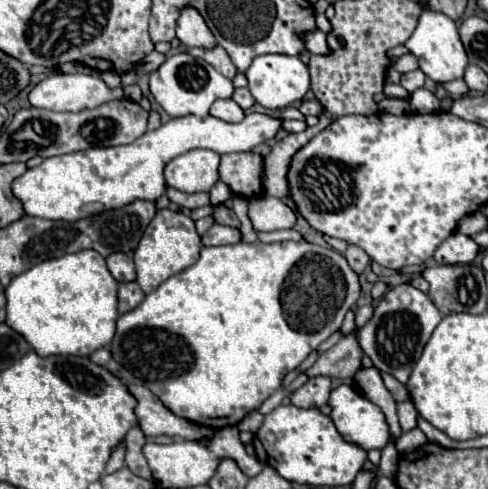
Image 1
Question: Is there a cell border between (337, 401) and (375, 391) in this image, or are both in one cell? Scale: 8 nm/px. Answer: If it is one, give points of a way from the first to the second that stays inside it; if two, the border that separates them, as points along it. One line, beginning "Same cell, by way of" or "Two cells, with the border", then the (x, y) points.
Two cells, with the border (353, 386), (366, 399), (380, 407), (385, 415), (391, 438)

